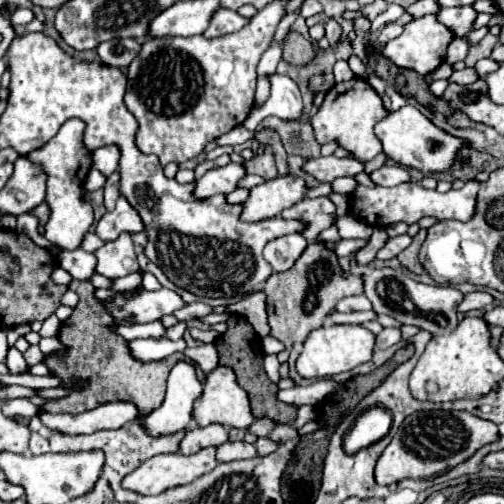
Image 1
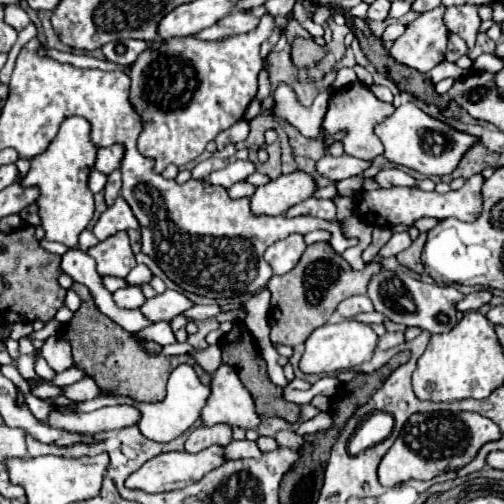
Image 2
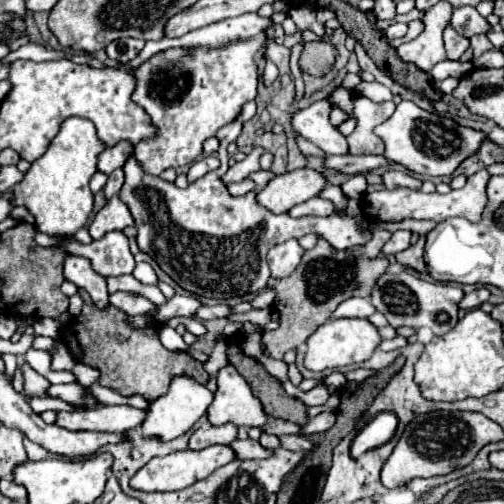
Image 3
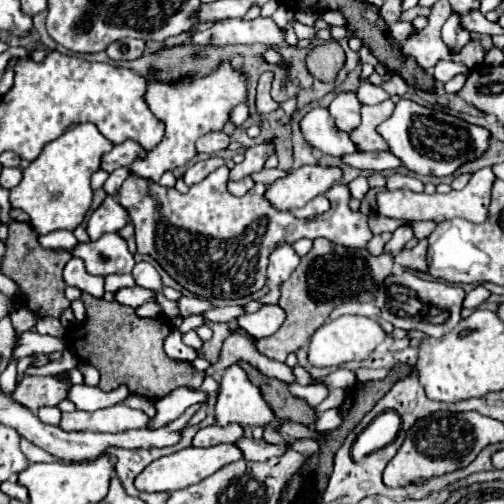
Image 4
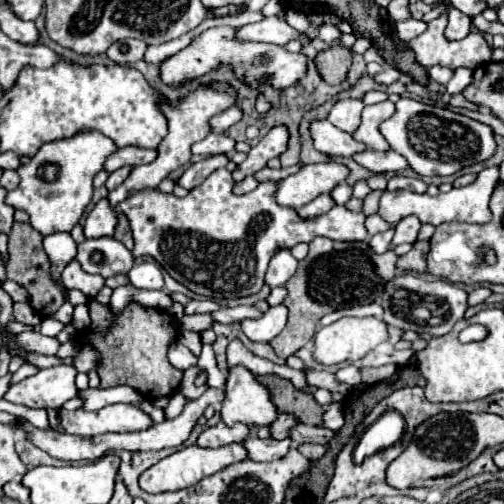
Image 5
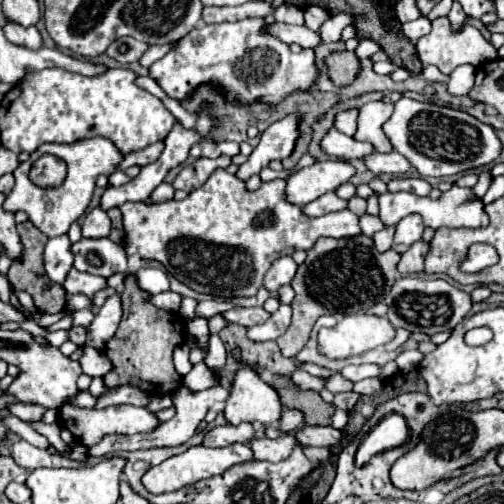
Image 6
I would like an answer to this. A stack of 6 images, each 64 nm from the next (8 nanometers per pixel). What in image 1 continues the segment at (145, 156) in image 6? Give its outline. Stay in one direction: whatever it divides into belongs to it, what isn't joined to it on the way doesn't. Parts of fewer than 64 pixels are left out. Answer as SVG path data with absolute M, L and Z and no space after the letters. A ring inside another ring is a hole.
M102 146L92 152L94 168L98 168L104 176L110 176L112 172L118 170L118 160L120 160L120 148L116 146Z

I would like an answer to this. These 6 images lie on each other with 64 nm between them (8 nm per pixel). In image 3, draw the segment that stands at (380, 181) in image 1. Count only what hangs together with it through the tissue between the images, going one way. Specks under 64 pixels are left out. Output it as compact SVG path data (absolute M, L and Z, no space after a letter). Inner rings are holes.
M388 170L382 174L382 180L384 180L384 186L386 188L410 188L410 190L420 190L422 188L422 182L410 174L404 174L404 172L396 172L396 170Z

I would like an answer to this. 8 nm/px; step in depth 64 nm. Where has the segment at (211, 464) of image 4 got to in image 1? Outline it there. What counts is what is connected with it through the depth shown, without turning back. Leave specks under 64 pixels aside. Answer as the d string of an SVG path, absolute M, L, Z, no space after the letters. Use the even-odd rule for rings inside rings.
M214 446L202 448L200 452L196 452L192 456L180 454L180 452L176 452L176 454L160 454L160 456L148 458L134 472L130 472L122 480L122 486L128 488L128 490L134 490L138 494L160 494L164 490L170 490L170 488L184 486L184 484L194 482L196 478L200 478L200 476L208 474L210 470L214 470L216 464L218 464L218 460L216 460L216 448Z

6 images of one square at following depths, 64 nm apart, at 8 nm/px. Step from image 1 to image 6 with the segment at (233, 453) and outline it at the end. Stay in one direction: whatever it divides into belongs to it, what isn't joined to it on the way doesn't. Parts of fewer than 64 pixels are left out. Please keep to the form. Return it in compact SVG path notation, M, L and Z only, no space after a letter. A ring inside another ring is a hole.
M286 434L282 438L270 440L270 438L254 438L250 442L250 448L254 452L256 460L268 460L268 462L280 462L292 454L292 448L296 446L294 434Z

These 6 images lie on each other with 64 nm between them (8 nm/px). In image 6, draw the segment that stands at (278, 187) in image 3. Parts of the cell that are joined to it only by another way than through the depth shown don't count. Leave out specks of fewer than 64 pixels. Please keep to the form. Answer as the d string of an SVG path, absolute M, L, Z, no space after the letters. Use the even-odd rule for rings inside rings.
M346 160L316 162L308 168L294 172L286 182L288 202L304 206L322 194L336 190L356 174L356 168Z

